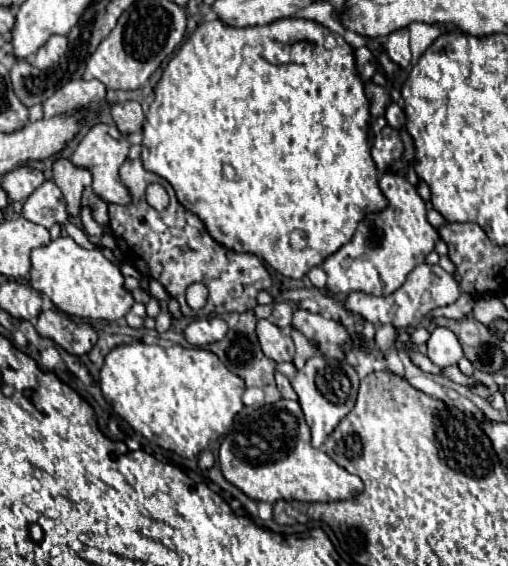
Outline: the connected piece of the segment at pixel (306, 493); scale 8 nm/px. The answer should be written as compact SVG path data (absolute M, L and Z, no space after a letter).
M278 400L276 404L250 412L246 418L238 418L220 446L220 468L224 478L248 498L270 504L276 500L350 500L364 490L358 476L348 474L342 466L330 460L326 452L312 448L310 428L304 422L300 404L294 400Z

